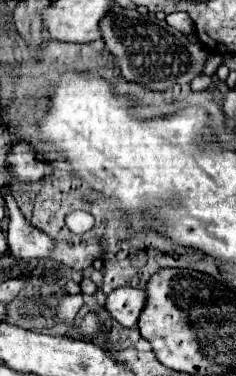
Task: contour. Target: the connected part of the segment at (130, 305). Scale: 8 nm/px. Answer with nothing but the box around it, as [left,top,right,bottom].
[104,286,146,328]

